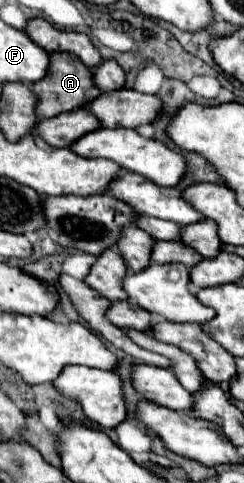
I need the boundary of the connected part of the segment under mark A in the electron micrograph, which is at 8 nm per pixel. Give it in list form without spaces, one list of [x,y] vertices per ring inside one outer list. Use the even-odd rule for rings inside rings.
[[[54,52],[50,54],[50,74],[48,78],[34,84],[34,94],[38,96],[38,118],[54,118],[58,114],[82,108],[82,102],[98,98],[100,90],[94,86],[92,70],[86,68],[78,58],[66,52]]]

